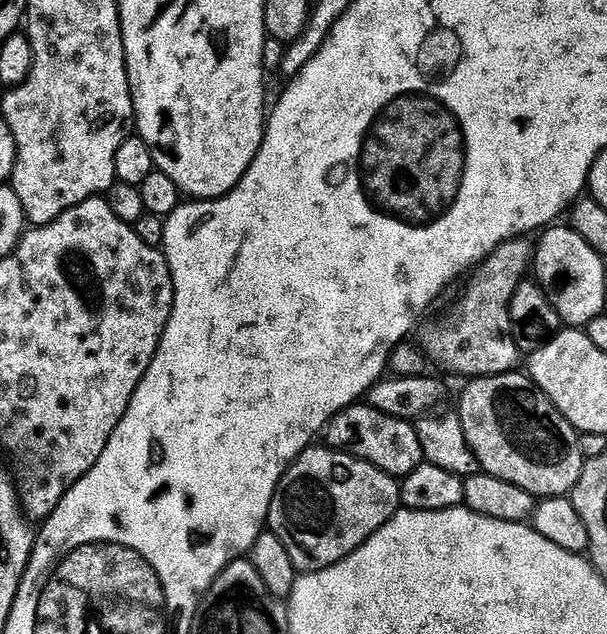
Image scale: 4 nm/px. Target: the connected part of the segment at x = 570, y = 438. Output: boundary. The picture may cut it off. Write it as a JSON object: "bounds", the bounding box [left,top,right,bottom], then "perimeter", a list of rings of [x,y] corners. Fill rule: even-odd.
{"bounds":[458,370,586,499],"perimeter":[[[515,370],[496,376],[473,378],[468,385],[460,395],[458,414],[466,441],[480,463],[480,471],[502,481],[510,481],[510,485],[518,485],[518,489],[526,489],[526,493],[540,499],[564,497],[571,493],[580,480],[586,462],[580,444],[581,432],[570,425],[566,417],[562,417],[560,410],[553,405],[550,397],[546,397],[546,393],[542,393],[532,376]]]}

